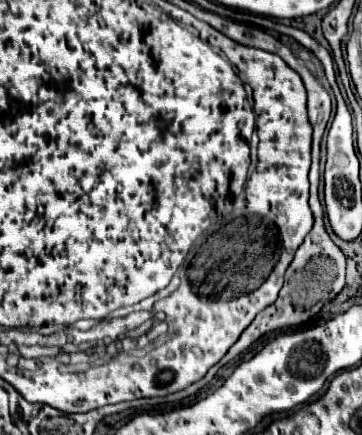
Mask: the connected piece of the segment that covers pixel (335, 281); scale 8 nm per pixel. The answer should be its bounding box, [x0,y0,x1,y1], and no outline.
[226,164,346,360]

